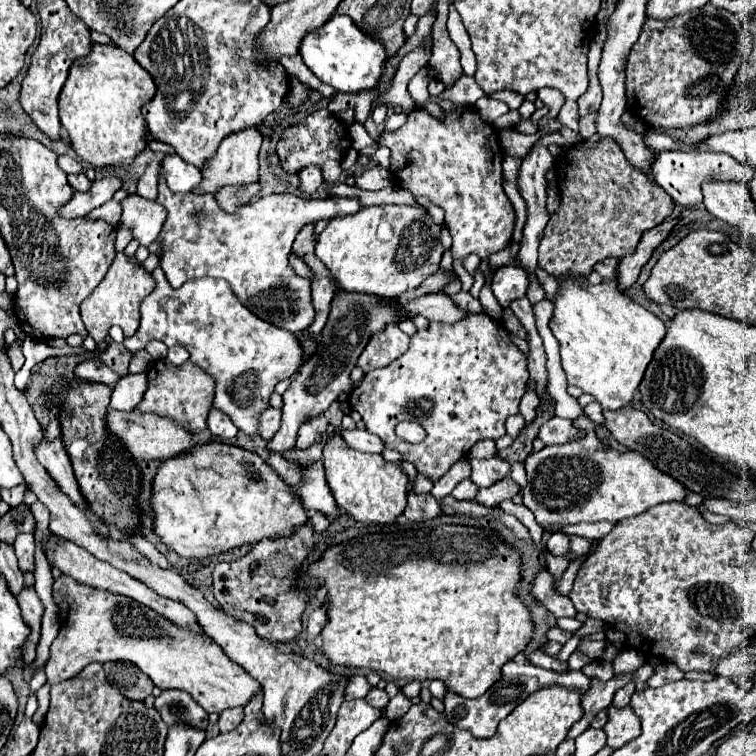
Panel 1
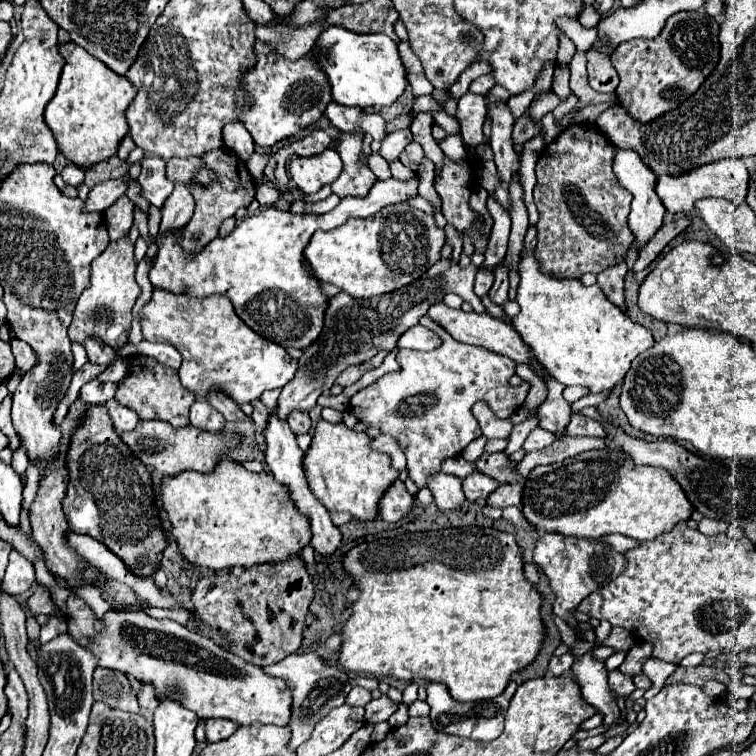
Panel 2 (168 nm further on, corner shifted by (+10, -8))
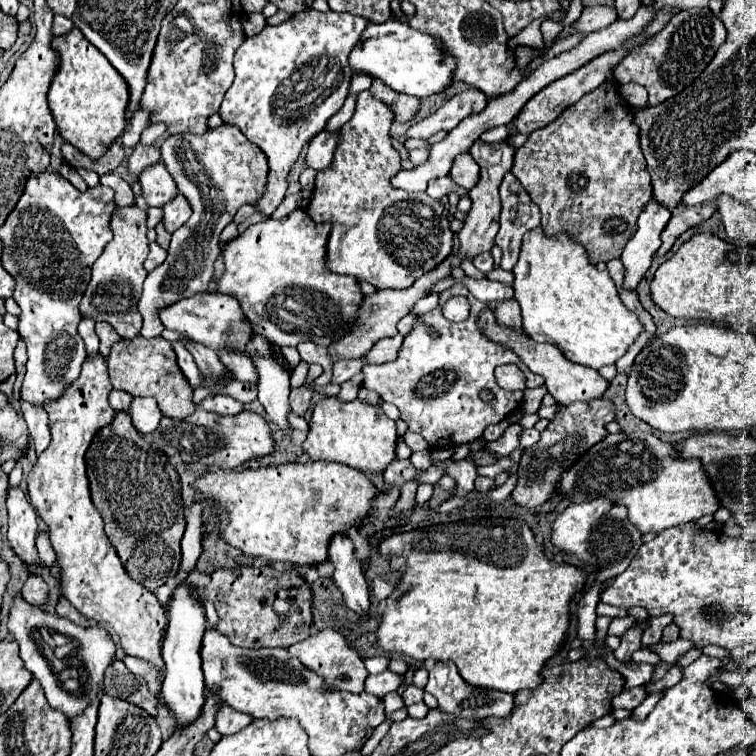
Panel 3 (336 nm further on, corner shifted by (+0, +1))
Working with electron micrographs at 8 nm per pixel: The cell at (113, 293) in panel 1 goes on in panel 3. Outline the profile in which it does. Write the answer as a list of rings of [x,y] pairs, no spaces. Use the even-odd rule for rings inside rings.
[[[136,205],[114,209],[112,219],[112,241],[104,247],[104,253],[92,265],[92,279],[84,291],[80,313],[92,321],[110,323],[122,339],[134,339],[142,329],[142,315],[138,313],[138,297],[142,295],[142,283],[146,279],[144,261],[148,255],[146,237],[146,211]]]

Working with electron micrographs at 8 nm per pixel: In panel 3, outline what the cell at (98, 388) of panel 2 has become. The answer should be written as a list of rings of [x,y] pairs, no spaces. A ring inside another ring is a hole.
[[[112,391],[110,393],[110,405],[114,405],[116,411],[130,411],[130,397],[126,391]]]

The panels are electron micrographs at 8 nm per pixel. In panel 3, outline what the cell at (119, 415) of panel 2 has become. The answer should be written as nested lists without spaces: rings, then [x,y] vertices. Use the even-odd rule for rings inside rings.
[[[134,397],[130,417],[132,417],[134,427],[142,435],[150,435],[150,433],[154,433],[154,429],[158,429],[162,413],[152,397]]]

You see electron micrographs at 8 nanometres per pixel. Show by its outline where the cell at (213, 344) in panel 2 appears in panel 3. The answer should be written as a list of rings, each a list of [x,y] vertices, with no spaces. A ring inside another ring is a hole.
[[[196,293],[194,297],[182,299],[166,309],[160,311],[160,319],[166,329],[180,331],[188,339],[202,343],[212,349],[246,349],[246,343],[250,341],[250,325],[242,321],[242,309],[236,297],[222,295],[222,293]]]

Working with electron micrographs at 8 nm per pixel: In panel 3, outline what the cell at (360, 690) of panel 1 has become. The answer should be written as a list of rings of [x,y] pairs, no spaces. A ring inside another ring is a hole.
[[[386,669],[384,673],[370,675],[366,679],[366,693],[382,699],[386,693],[396,691],[402,683],[404,683],[404,675],[398,675],[398,673],[392,673],[390,669]]]

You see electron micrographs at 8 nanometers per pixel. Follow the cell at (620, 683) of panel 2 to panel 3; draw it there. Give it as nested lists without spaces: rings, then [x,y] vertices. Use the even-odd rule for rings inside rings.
[[[632,625],[620,639],[622,639],[622,645],[614,651],[616,657],[620,661],[630,661],[630,655],[642,647],[640,643],[640,637],[642,637],[642,627],[640,625]]]

